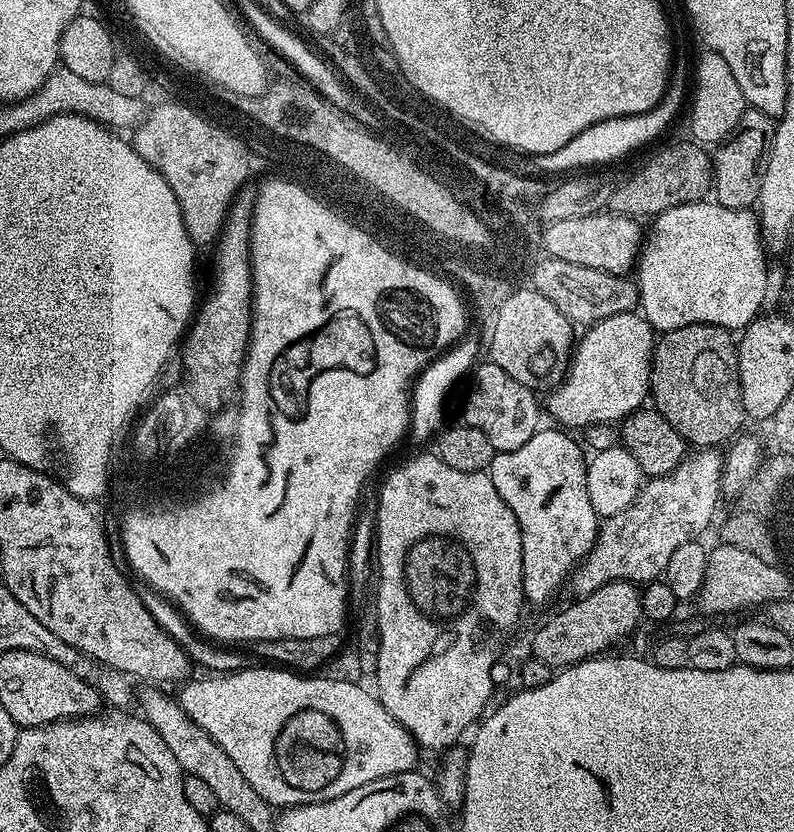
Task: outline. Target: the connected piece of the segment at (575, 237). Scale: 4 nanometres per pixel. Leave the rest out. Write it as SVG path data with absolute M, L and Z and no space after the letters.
M605 210L596 213L595 216L583 216L582 218L565 218L562 221L547 225L542 233L544 252L554 258L562 258L562 262L574 262L578 266L590 266L594 270L609 272L615 276L623 276L633 271L637 263L642 247L642 228L640 232L639 219L631 215L619 216L617 212Z

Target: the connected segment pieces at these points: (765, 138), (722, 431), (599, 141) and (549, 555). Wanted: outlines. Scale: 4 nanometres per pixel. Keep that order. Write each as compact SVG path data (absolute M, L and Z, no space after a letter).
M745 107L742 118L738 118L738 126L734 126L731 134L715 145L711 153L715 203L727 208L751 209L759 201L762 174L768 165L775 133L776 120L773 117L759 112L757 108Z
M691 324L663 333L652 350L650 400L662 418L666 418L666 422L670 422L689 445L696 444L692 446L700 450L727 445L746 424L742 386L738 378L737 337L729 329L713 324Z
M677 63L671 69L668 89L664 91L664 97L659 100L655 108L650 112L643 112L637 116L615 116L609 120L598 122L582 134L578 134L566 146L562 146L552 154L542 154L535 157L534 163L540 168L545 168L548 174L564 174L567 168L584 168L587 164L608 164L611 160L620 160L627 152L648 144L656 136L656 131L664 132L672 124L672 119L680 112L680 107L685 107L686 97L690 92L690 68Z
M556 426L551 427L541 427L540 431L534 434L534 438L518 446L518 450L497 452L491 466L486 469L489 478L494 482L494 490L502 494L502 502L506 502L506 506L514 510L514 518L518 518L522 534L524 599L529 605L548 604L559 594L560 587L563 584L565 587L570 573L594 546L601 525L594 506L590 506L590 493L586 491L586 455L584 456L583 450L568 437L571 435L567 431Z

